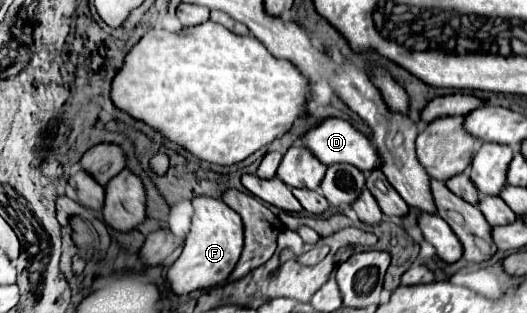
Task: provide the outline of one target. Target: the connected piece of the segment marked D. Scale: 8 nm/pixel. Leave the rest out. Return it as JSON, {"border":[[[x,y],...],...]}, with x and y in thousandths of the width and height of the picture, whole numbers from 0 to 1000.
{"border":[[[617,380],[609,399],[590,412],[567,457],[579,463],[583,476],[590,476],[594,495],[602,495],[605,514],[617,521],[617,527],[666,521],[666,527],[681,534],[681,546],[689,546],[689,553],[723,540],[723,495],[712,476],[708,450],[700,438],[693,438],[681,412],[674,412],[666,393],[651,387],[651,380]]]}

